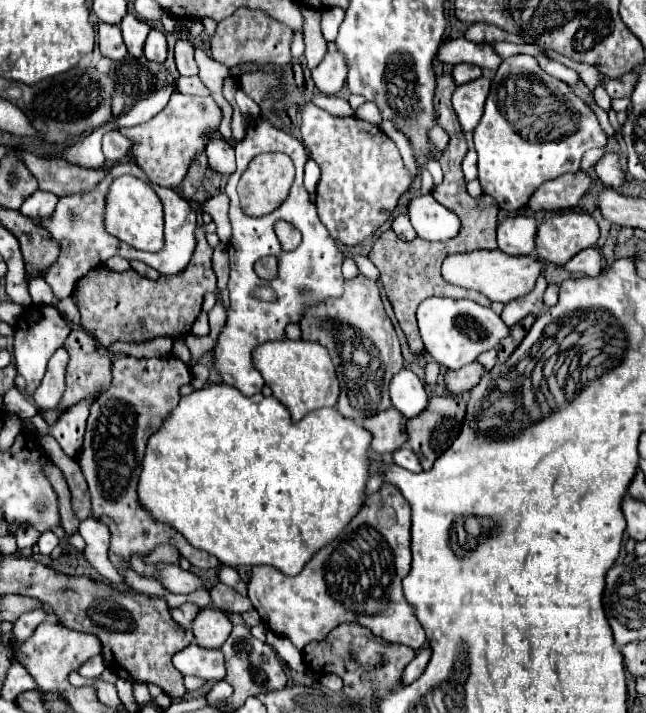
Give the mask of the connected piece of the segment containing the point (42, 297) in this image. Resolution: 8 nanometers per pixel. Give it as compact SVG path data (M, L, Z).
M29 278L29 294L33 298L33 304L45 304L49 306L53 302L53 292L45 278Z

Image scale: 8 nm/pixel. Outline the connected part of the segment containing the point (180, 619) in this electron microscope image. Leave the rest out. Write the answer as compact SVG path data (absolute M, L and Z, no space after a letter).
M183 604L183 606L173 608L173 620L181 624L183 628L191 628L191 622L197 616L197 612L199 612L197 604Z

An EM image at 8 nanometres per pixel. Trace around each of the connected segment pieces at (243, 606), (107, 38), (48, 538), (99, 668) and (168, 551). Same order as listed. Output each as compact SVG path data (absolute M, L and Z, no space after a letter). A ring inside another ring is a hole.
M217 582L211 588L211 598L213 598L213 606L223 610L223 612L239 612L239 614L243 614L243 612L247 612L251 608L247 596L241 596L239 592L225 586L223 582Z
M99 22L97 34L99 34L99 50L103 56L107 56L111 60L123 60L127 56L127 48L123 44L119 26Z
M45 532L45 534L41 534L41 538L39 538L37 544L39 544L39 552L45 554L45 556L49 556L53 552L53 548L59 546L59 538L53 532Z
M93 656L91 660L87 660L87 662L79 668L79 674L85 676L85 678L97 678L97 676L101 676L105 670L107 670L107 666L105 666L105 662L103 662L103 656Z
M161 544L157 546L149 556L147 556L147 562L165 562L165 564L179 564L179 554L177 554L177 548L169 546L169 544Z

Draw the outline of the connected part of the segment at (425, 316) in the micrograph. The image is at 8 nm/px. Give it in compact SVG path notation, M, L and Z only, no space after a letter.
M427 298L417 310L417 320L425 342L425 352L449 370L459 370L465 364L475 362L479 354L497 348L497 344L505 336L509 336L509 328L501 320L501 316L473 300Z

